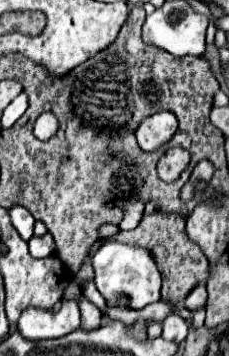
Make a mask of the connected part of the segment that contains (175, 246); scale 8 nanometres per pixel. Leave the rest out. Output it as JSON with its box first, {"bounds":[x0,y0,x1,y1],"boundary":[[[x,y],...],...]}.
{"bounds":[116,213,210,305],"boundary":[[[152,213],[148,217],[144,217],[140,221],[140,225],[134,229],[134,237],[130,233],[130,237],[124,237],[124,231],[120,235],[116,235],[116,239],[120,243],[126,245],[134,245],[134,247],[142,247],[148,249],[162,273],[162,293],[160,293],[160,301],[168,301],[172,305],[178,305],[186,299],[186,295],[200,283],[206,283],[210,277],[210,261],[208,257],[202,253],[202,249],[188,239],[186,232],[186,219],[180,215],[162,215],[162,213]]]}

